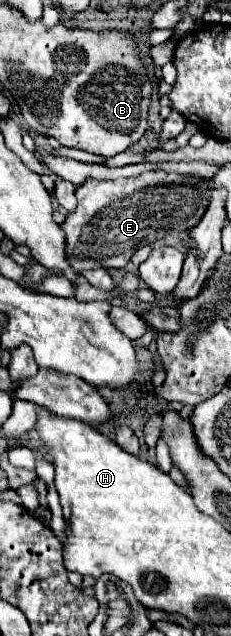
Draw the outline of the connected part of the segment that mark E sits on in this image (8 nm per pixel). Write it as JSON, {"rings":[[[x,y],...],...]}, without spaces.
{"rings":[[[151,170],[143,172],[133,178],[119,178],[119,180],[95,180],[89,178],[77,188],[77,210],[67,216],[61,224],[67,236],[67,260],[69,264],[81,274],[89,268],[123,268],[131,256],[143,244],[153,244],[155,240],[163,238],[163,234],[173,230],[191,230],[203,218],[209,200],[211,200],[213,182],[197,176],[183,176],[175,172]]]}

